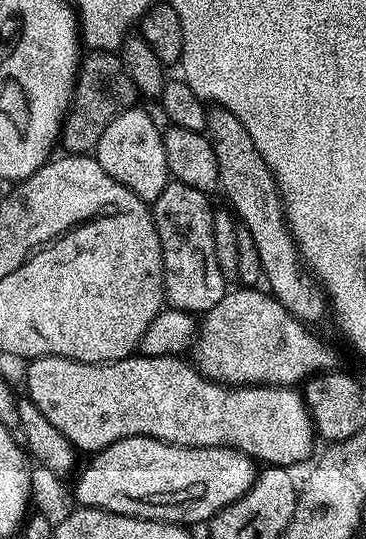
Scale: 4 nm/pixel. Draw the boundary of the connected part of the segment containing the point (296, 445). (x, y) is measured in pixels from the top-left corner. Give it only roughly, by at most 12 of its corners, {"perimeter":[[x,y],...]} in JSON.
{"perimeter":[[45,355],[25,394],[79,452],[147,435],[309,457],[297,390],[176,355]]}

